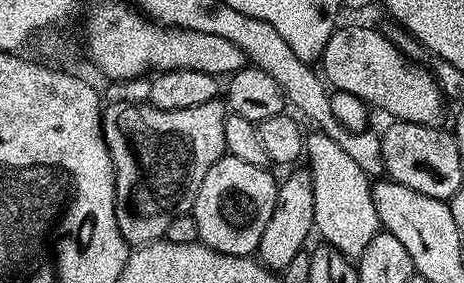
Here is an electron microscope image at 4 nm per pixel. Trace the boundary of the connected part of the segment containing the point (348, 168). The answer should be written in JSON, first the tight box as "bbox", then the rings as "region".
{"bbox":[305,131,369,257],"region":[[[312,131],[305,140],[305,156],[311,159],[309,171],[311,181],[317,190],[317,208],[320,213],[335,211],[335,236],[339,240],[347,240],[346,251],[352,257],[359,257],[365,250],[369,239],[367,232],[367,212],[369,216],[369,178],[333,138],[324,132]]]}

